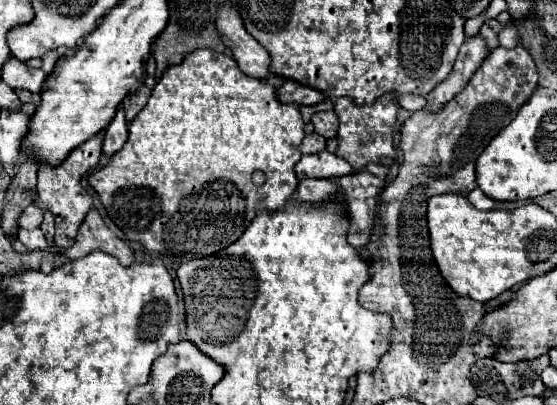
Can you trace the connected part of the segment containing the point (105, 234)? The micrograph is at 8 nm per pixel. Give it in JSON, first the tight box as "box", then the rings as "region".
{"box":[61,208,133,264],"region":[[[91,208],[91,212],[85,216],[83,224],[79,226],[73,246],[65,248],[61,254],[65,258],[75,260],[75,258],[87,256],[93,250],[103,250],[107,254],[115,254],[119,260],[123,260],[123,264],[133,262],[133,250],[107,228],[107,224],[103,222],[97,208]]]}

